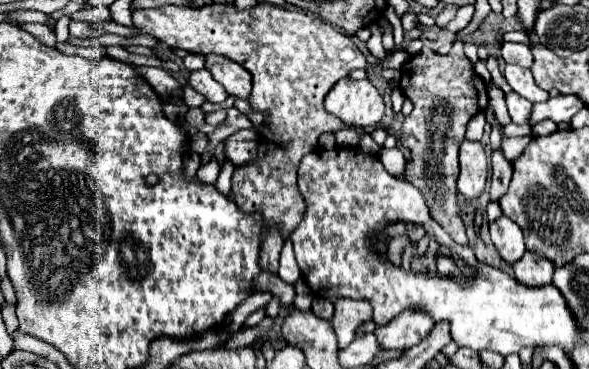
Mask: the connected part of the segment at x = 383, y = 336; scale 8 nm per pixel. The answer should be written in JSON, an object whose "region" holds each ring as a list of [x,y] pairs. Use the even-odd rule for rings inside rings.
{"region":[[[407,308],[391,322],[377,328],[375,336],[379,344],[383,344],[383,348],[387,350],[393,350],[393,348],[407,350],[419,344],[431,328],[433,328],[433,320],[429,312],[419,308]]]}

